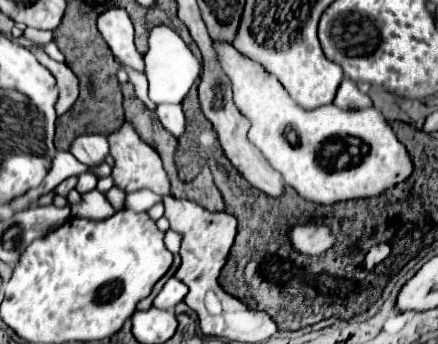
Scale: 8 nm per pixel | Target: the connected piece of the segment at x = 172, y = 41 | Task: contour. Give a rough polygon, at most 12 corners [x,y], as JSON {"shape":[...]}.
{"shape":[[150,31],[144,55],[154,105],[180,103],[200,63],[176,31]]}

